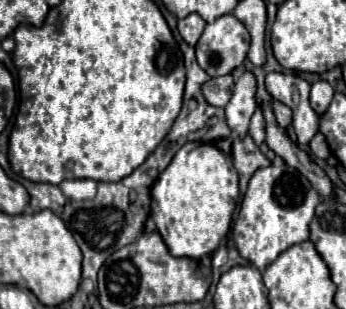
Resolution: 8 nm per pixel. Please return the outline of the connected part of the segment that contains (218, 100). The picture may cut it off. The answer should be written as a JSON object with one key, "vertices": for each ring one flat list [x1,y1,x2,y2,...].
{"vertices":[[231,75,209,79,207,83,203,83,203,95,211,105,225,107,229,103,229,99,231,99,233,83,235,83,235,79]]}

